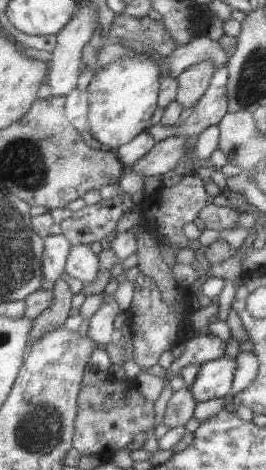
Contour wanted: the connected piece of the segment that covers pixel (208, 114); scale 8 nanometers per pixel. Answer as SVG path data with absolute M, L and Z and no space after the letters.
M225 66L214 69L209 85L195 102L184 122L177 122L172 126L162 126L162 124L156 123L148 126L148 134L156 142L169 138L169 136L198 137L206 127L218 124L218 121L227 113L228 77Z

